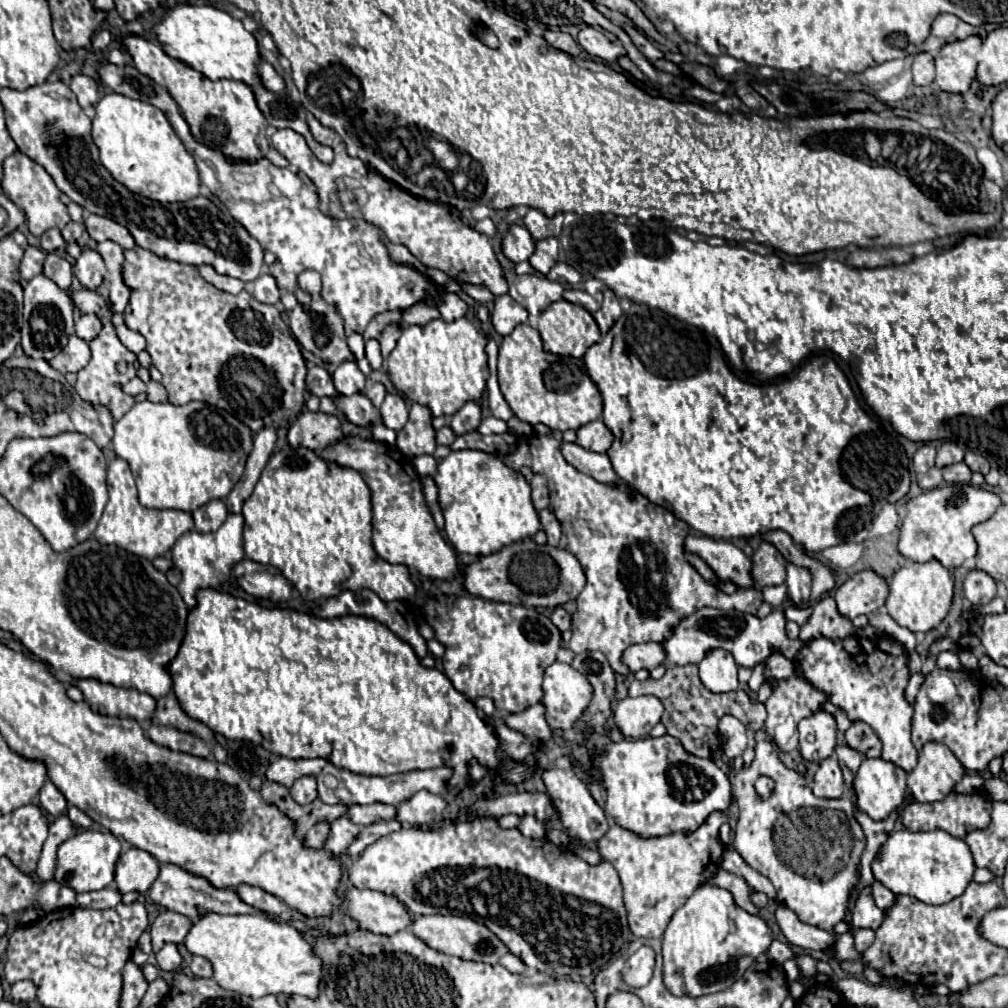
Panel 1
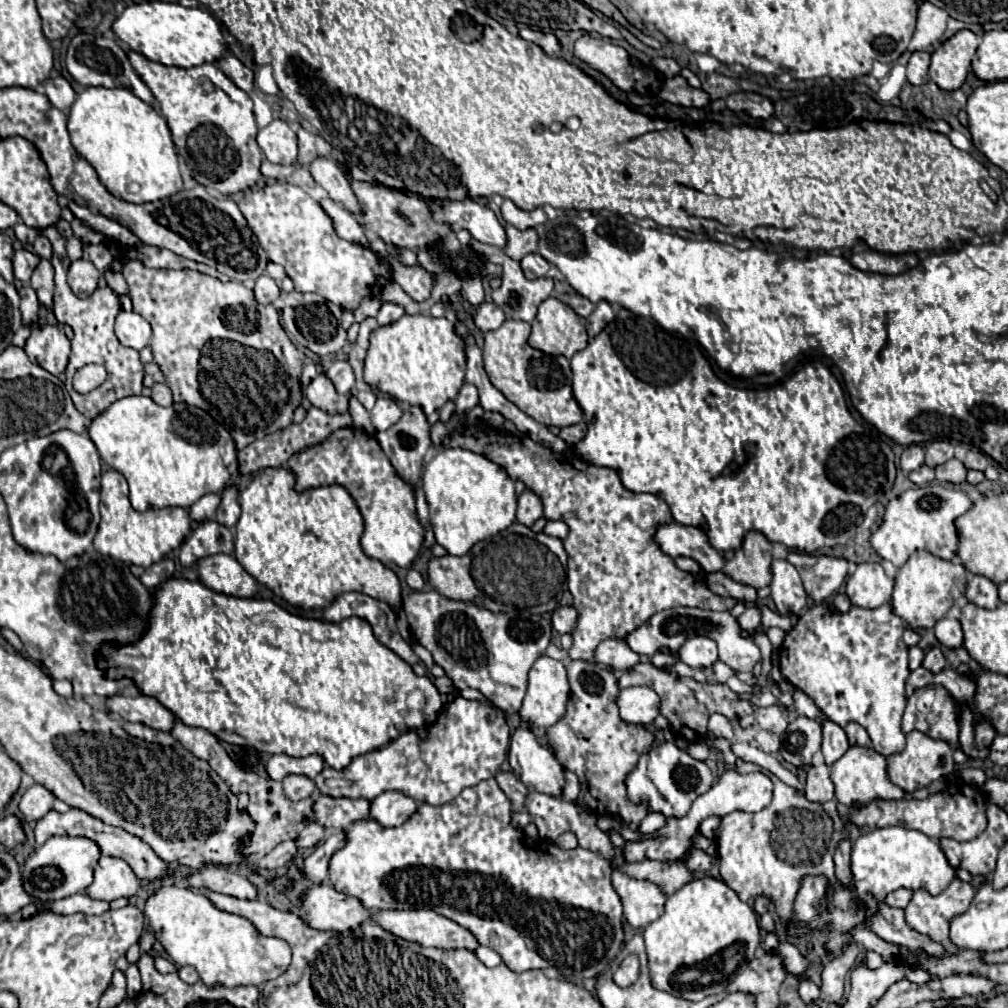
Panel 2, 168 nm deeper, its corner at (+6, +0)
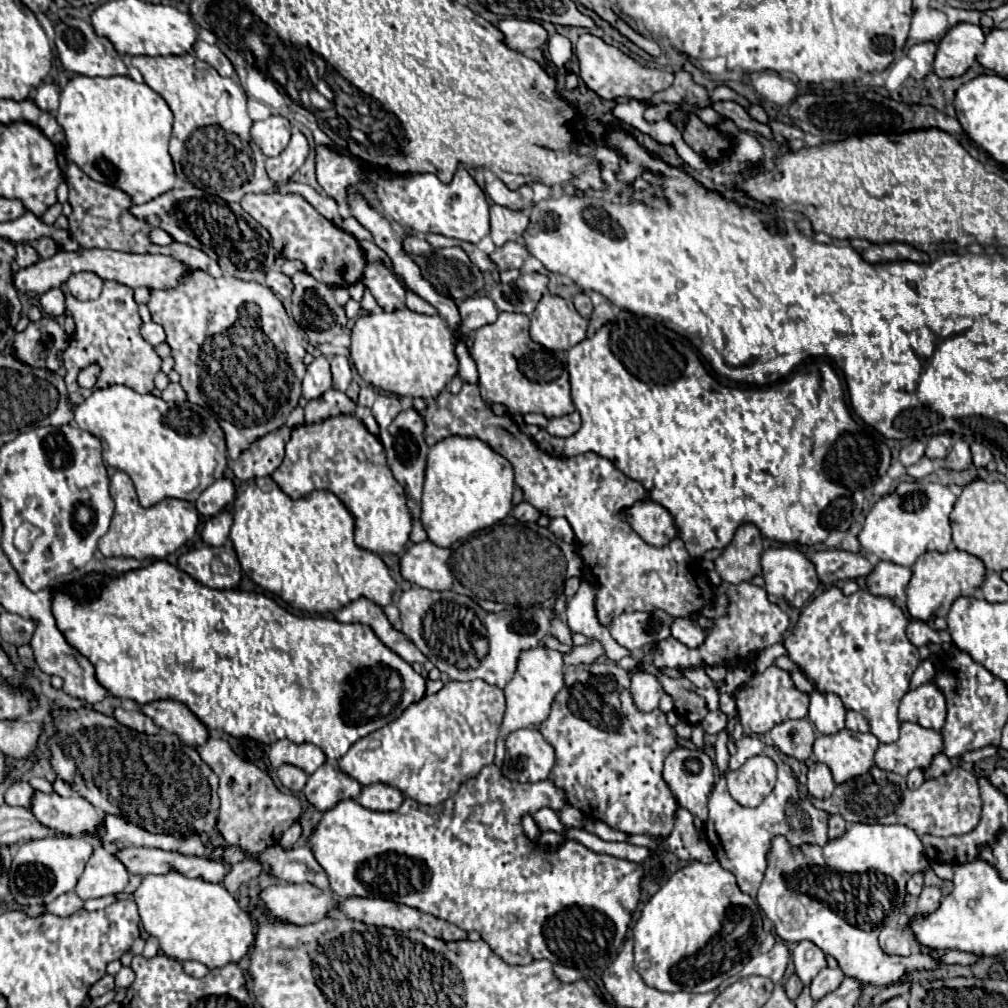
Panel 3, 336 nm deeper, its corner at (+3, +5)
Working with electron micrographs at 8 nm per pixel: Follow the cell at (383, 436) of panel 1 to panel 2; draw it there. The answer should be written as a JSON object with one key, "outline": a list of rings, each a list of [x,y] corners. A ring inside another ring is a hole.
{"outline":[[[350,395],[350,407],[348,407],[354,423],[358,429],[364,429],[366,433],[376,433],[376,429],[370,423],[370,413],[360,405],[360,401],[356,399],[356,395]]]}

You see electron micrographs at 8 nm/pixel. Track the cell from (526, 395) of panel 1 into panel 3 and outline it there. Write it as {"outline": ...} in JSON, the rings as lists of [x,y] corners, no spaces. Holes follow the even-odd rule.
{"outline":[[[501,312],[497,322],[479,328],[475,334],[471,356],[479,370],[479,390],[485,404],[503,404],[511,414],[537,412],[547,418],[557,418],[575,412],[569,392],[569,374],[565,364],[543,350],[529,336],[529,318],[525,314]]]}

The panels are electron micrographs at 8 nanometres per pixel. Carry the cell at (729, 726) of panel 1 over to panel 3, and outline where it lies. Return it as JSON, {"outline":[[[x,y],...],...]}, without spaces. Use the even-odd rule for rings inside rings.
{"outline":[[[721,710],[709,712],[709,714],[705,716],[705,720],[701,722],[701,728],[703,728],[707,734],[719,734],[721,730],[727,728],[727,716],[725,716]]]}

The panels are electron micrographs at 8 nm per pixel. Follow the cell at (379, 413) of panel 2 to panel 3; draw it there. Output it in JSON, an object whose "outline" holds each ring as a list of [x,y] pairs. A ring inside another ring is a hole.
{"outline":[[[379,394],[371,410],[373,410],[373,416],[375,416],[377,424],[381,428],[387,428],[403,408],[401,408],[399,398],[395,394]]]}

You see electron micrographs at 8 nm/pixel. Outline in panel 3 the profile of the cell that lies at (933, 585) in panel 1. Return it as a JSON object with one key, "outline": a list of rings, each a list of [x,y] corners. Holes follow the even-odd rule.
{"outline":[[[949,550],[949,552],[925,552],[917,558],[917,562],[911,568],[913,576],[905,588],[907,592],[907,610],[915,620],[921,622],[933,622],[939,616],[947,616],[953,602],[961,596],[973,596],[987,570],[983,562],[967,552],[961,550]]]}

